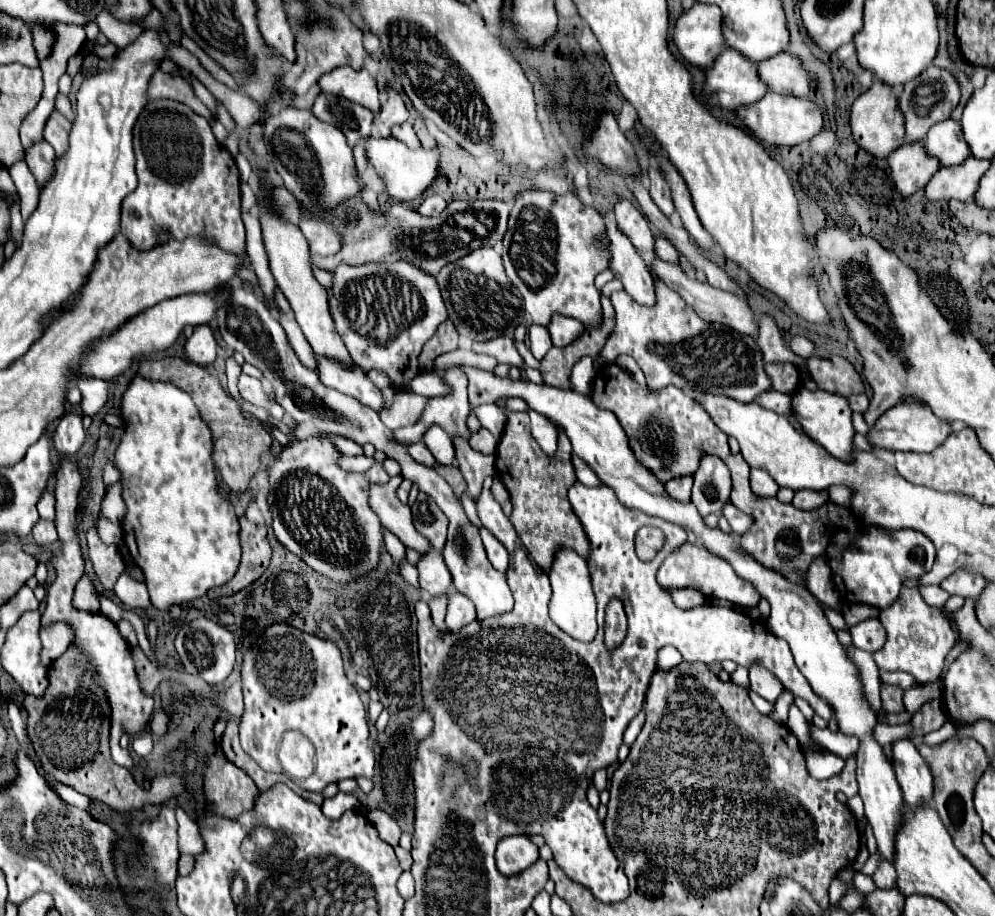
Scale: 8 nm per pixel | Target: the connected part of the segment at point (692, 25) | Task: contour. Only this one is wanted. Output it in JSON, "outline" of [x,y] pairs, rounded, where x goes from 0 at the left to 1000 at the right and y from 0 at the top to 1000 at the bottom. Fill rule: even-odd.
{"outline":[[[698,3],[676,29],[676,47],[684,64],[696,73],[711,75],[729,53],[725,43],[725,12]]]}

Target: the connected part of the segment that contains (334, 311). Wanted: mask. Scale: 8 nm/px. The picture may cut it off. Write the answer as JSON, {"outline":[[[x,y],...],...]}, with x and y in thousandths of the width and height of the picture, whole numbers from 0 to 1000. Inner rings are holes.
{"outline":[[[369,287],[369,289],[363,289],[363,291],[351,291],[351,289],[343,289],[341,294],[335,296],[335,313],[333,313],[333,320],[331,320],[331,340],[333,340],[333,346],[335,346],[335,353],[337,353],[337,359],[339,364],[343,366],[347,379],[351,381],[351,385],[355,388],[355,394],[359,394],[361,401],[373,405],[373,403],[379,403],[379,405],[385,405],[389,407],[393,420],[397,427],[411,427],[411,418],[415,412],[419,412],[423,405],[421,405],[421,388],[425,383],[425,377],[437,366],[439,357],[449,350],[449,337],[447,337],[447,331],[443,326],[443,318],[439,316],[439,307],[437,302],[433,300],[427,300],[425,296],[419,296],[419,291],[415,291],[413,287]]]}

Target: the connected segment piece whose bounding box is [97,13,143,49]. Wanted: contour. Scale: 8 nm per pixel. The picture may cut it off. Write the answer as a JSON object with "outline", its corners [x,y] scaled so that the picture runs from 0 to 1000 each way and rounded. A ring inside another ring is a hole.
{"outline":[[[110,14],[97,16],[97,27],[99,27],[102,36],[120,53],[128,51],[144,36],[144,32],[138,29],[136,25],[122,25],[122,23],[114,21],[114,16],[110,16]]]}

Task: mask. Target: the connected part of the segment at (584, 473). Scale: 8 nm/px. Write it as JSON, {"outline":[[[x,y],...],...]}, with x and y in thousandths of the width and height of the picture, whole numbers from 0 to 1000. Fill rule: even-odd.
{"outline":[[[576,495],[576,510],[578,510],[578,516],[580,516],[580,523],[586,527],[586,529],[602,529],[602,521],[594,514],[594,510],[582,501],[578,495]]]}

